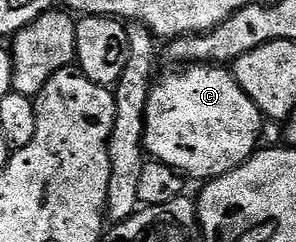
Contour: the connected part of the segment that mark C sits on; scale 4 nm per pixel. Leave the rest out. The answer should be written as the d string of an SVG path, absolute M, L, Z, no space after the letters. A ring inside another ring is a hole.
M200 63L186 69L175 69L172 75L165 76L160 83L158 80L152 86L147 116L143 122L143 146L154 162L172 167L188 180L206 181L237 169L255 154L260 146L259 134L263 131L263 123L265 116L259 112L245 89L237 85L234 74L226 66Z

